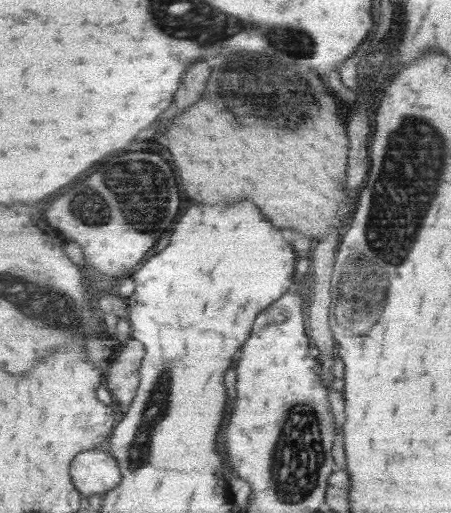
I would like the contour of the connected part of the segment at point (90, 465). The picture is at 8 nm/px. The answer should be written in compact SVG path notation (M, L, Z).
M96 449L83 451L74 458L71 463L71 475L74 485L85 497L90 497L94 493L104 496L110 490L118 487L123 478L117 459L110 452L102 452Z

